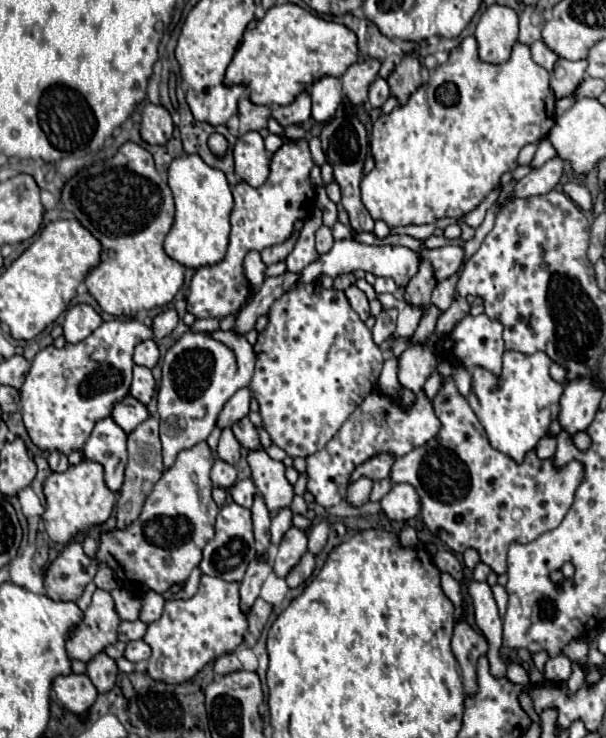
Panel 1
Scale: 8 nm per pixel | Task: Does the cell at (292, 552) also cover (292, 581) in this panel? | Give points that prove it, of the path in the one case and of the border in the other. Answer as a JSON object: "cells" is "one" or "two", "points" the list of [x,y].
{"cells":"two","points":[[286,578],[291,569],[301,560],[301,557],[308,552]]}

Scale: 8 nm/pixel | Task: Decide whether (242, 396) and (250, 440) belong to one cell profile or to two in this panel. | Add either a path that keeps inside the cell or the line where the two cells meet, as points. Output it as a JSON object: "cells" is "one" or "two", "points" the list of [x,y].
{"cells":"two","points":[[230,428],[231,425],[233,425],[233,423],[240,421],[241,419],[243,419],[243,417],[249,416]]}

